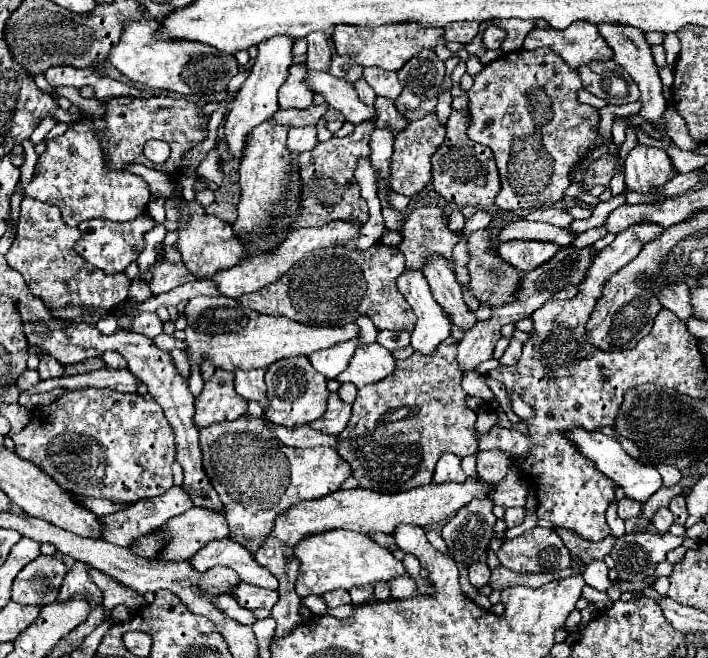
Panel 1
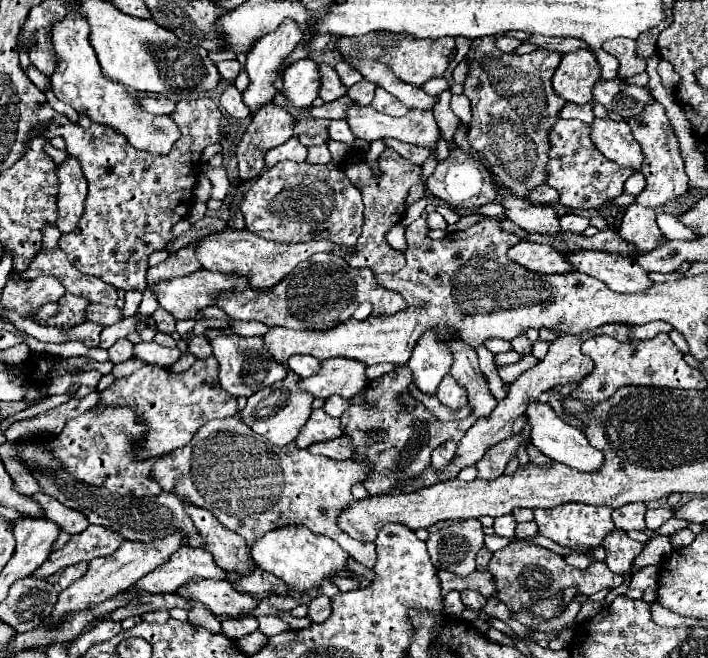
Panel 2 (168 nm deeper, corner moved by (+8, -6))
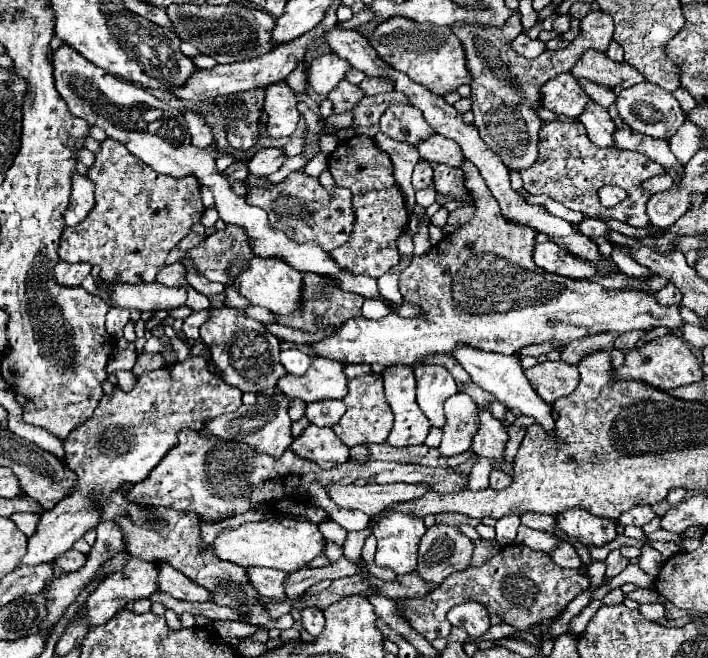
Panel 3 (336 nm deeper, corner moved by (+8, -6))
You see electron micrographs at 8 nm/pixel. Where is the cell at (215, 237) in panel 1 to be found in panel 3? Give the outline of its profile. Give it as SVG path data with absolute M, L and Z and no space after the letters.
M255 257L249 267L237 263L231 265L231 275L235 277L233 285L239 289L239 293L251 303L265 307L273 311L275 315L289 315L301 311L301 293L303 293L303 275L299 271L293 271L285 261L279 259L261 259Z

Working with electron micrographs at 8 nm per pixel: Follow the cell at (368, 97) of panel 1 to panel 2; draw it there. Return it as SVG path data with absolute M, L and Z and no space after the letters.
M365 79L361 83L355 83L353 87L347 89L347 97L357 105L369 105L373 99L373 83Z

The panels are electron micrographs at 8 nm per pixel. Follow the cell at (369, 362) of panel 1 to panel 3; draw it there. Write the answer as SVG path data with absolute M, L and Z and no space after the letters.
M315 359L305 375L285 373L277 381L277 391L301 399L305 403L323 399L343 399L347 391L347 377L343 373L343 363L333 359Z

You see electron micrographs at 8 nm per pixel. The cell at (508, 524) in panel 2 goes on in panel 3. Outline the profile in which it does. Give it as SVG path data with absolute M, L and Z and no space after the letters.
M505 515L497 521L495 529L497 529L497 543L499 545L511 545L515 541L517 535L517 527L521 525L517 515Z

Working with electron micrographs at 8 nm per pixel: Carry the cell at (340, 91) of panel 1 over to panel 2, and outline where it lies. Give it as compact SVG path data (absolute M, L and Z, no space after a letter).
M349 105L345 111L345 121L351 127L351 133L357 139L365 139L365 141L377 141L383 137L393 137L405 143L413 143L413 145L421 145L421 147L433 147L437 143L439 137L439 127L437 121L433 117L433 111L421 111L421 109L409 109L407 115L403 117L389 117L383 113L377 113L371 105L361 107L361 105Z

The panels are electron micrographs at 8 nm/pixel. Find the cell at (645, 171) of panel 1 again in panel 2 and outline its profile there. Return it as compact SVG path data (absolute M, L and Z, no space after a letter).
M609 117L595 119L593 121L593 143L597 143L597 149L607 159L615 161L619 167L641 171L645 157L625 121L613 121Z

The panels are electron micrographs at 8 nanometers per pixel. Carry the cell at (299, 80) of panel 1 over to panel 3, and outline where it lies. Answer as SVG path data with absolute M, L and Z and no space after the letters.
M335 53L321 55L309 63L309 89L325 97L345 79L349 69L351 65Z

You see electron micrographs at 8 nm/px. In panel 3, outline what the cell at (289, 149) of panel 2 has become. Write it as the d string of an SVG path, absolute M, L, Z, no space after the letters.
M259 149L249 161L249 173L255 177L265 177L271 175L273 171L277 171L283 163L287 161L287 157L283 155L281 149Z

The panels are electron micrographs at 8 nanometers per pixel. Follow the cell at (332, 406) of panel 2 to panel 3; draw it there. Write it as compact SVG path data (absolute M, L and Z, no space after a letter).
M317 401L309 403L305 409L309 423L317 427L331 427L333 423L337 423L337 419L341 419L343 413L345 413L343 401Z

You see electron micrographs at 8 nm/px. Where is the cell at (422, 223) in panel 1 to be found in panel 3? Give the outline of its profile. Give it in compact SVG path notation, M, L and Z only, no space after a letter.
M465 161L463 167L465 187L475 197L475 215L461 225L457 231L445 235L437 247L421 257L413 257L407 269L403 269L399 279L399 291L403 299L409 303L417 303L425 315L419 319L401 319L399 315L387 315L373 321L363 316L349 319L343 323L331 337L311 345L321 357L337 359L343 363L405 363L415 365L415 361L433 355L433 353L453 353L457 343L473 343L473 347L481 347L481 351L495 351L503 355L515 355L521 347L533 343L547 343L547 341L575 341L585 335L597 335L605 331L627 333L635 329L653 329L663 325L671 331L679 331L683 319L679 315L679 307L663 307L655 301L653 293L649 291L609 291L591 281L575 281L569 277L553 275L539 269L533 263L533 245L537 231L531 227L517 227L505 223L499 215L501 209L497 201L489 195L489 189L473 163Z

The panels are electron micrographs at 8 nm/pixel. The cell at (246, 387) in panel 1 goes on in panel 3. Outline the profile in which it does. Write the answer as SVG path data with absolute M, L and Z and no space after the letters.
M225 293L209 297L211 301L211 315L201 325L201 341L209 345L211 359L217 365L221 379L233 387L239 387L243 393L251 391L257 393L265 387L275 387L277 379L285 375L285 369L281 367L279 355L279 339L267 331L267 327L261 321L255 321L247 317L245 313L231 309L225 305Z

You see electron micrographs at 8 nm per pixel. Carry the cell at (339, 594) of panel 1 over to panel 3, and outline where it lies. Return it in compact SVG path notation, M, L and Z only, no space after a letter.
M307 607L303 609L303 627L309 635L313 637L319 637L323 627L325 627L325 617L323 617L323 611L319 607Z

